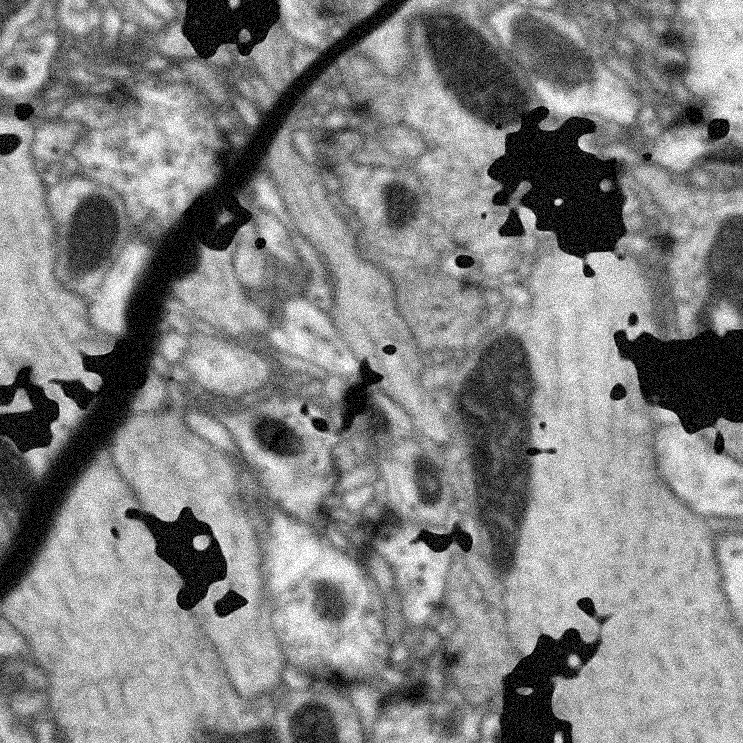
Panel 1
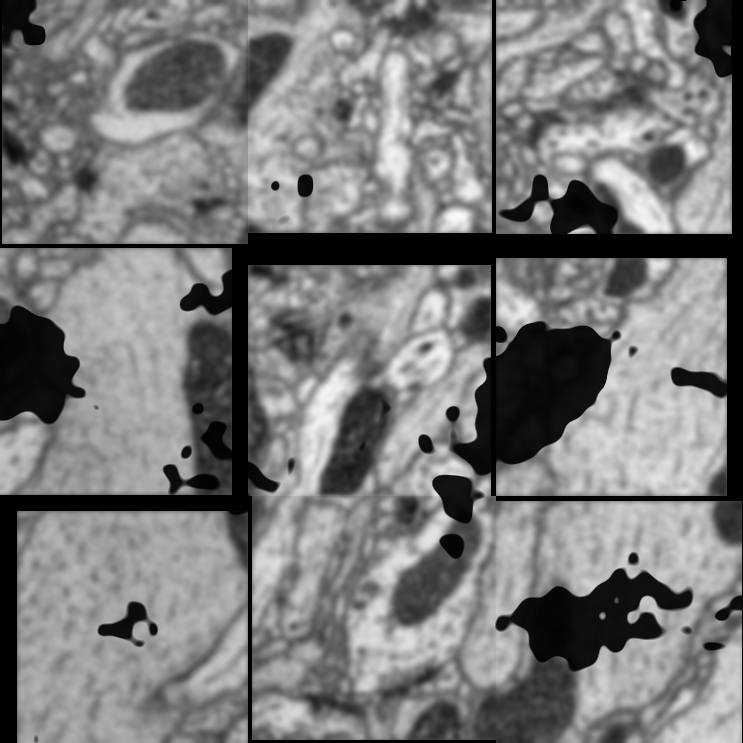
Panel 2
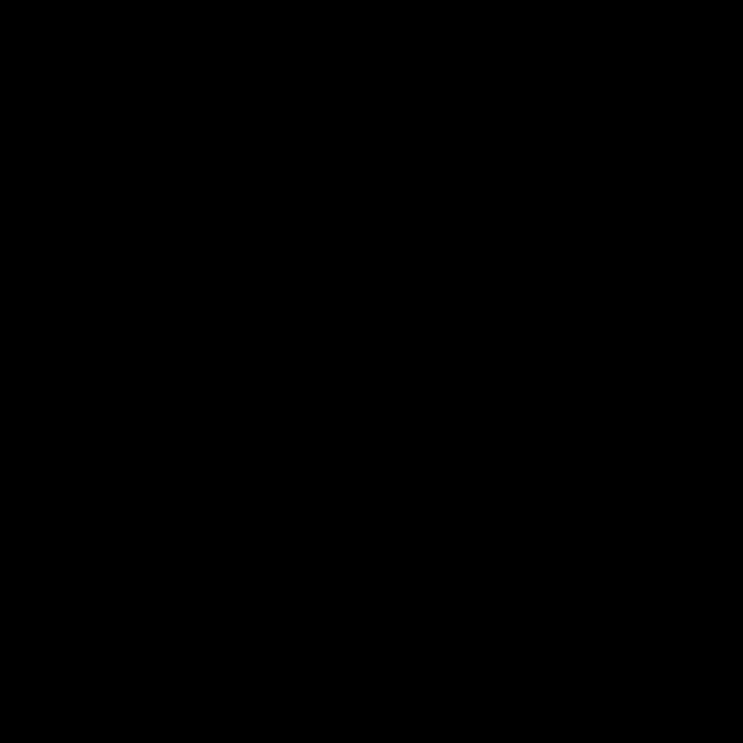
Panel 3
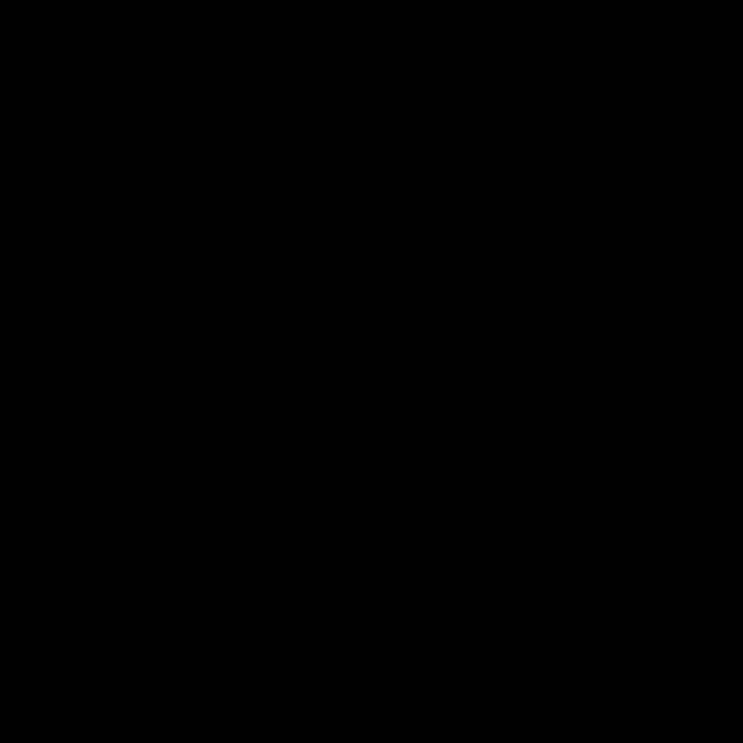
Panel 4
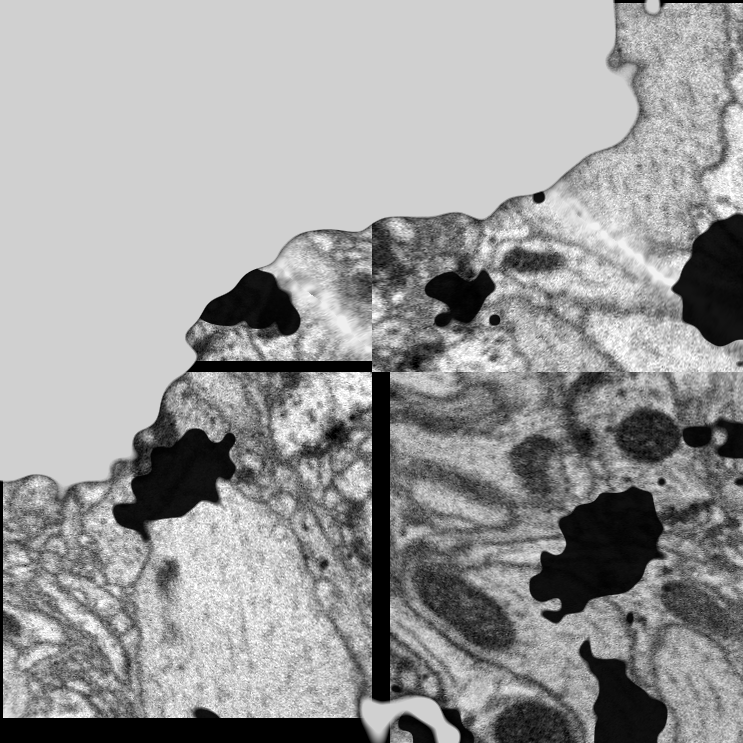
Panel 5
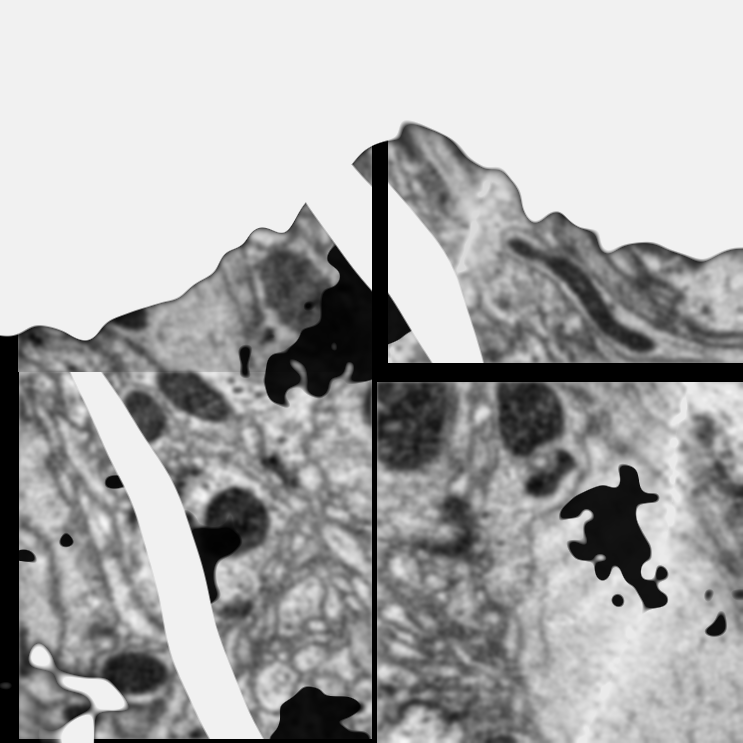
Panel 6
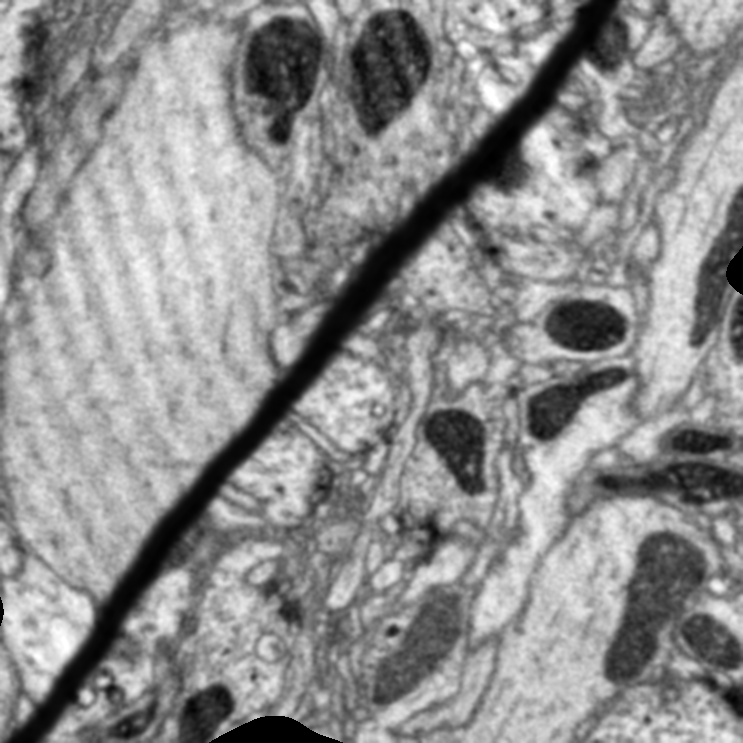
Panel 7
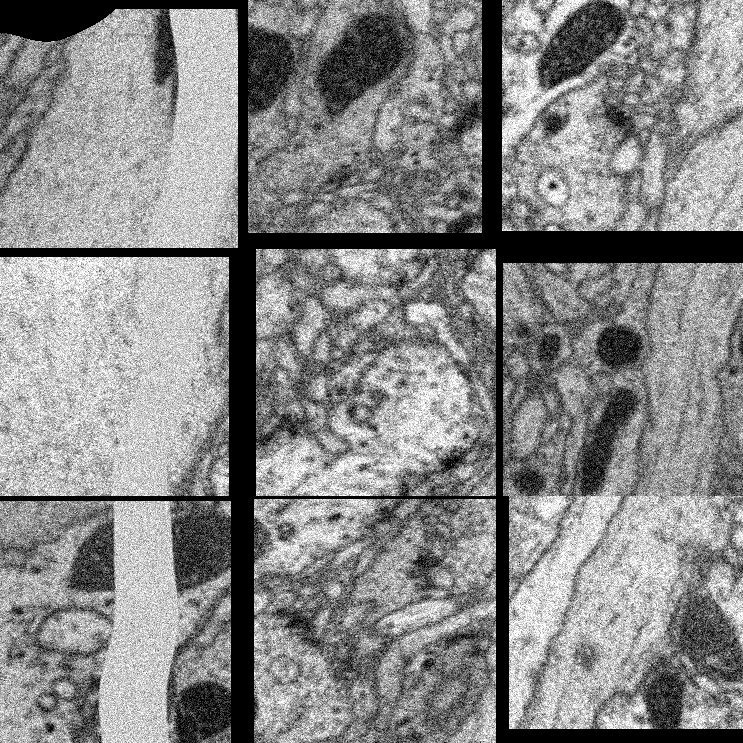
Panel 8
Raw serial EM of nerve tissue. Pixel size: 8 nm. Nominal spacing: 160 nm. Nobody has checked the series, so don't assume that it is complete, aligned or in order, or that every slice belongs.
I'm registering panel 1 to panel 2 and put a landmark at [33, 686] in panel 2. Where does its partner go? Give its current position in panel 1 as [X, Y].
[693, 685]

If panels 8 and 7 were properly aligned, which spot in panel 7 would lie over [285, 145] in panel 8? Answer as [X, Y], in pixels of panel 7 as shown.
[313, 182]

